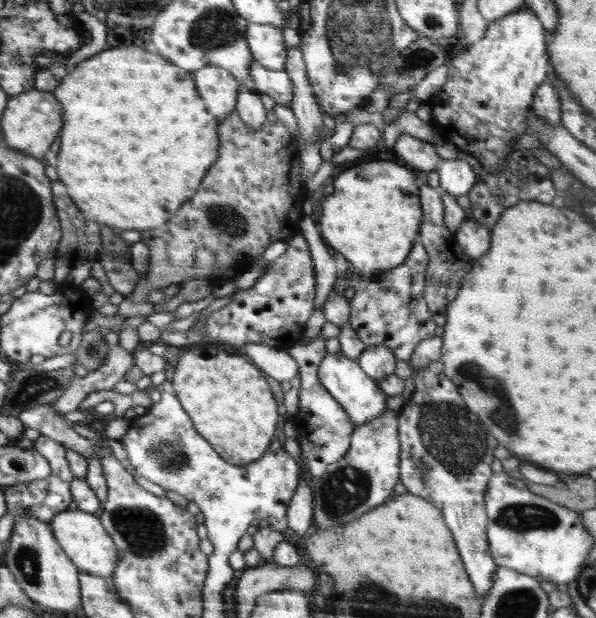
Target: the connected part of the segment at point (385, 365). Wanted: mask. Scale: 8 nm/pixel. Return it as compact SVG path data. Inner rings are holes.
M382 344L367 347L357 358L357 361L362 370L376 381L381 381L394 374L394 368L396 368L396 355L389 347Z

